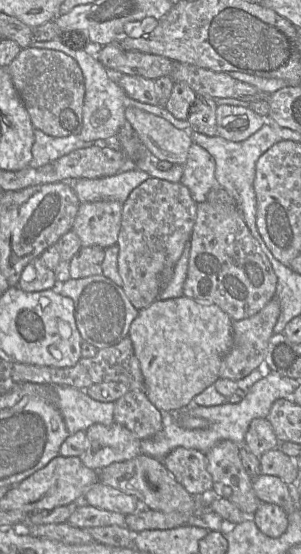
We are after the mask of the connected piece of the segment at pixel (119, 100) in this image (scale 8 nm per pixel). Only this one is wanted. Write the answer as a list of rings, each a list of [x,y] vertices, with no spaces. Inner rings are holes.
[[[53,39],[44,42],[33,42],[30,46],[41,49],[50,49],[60,51],[72,59],[79,65],[85,86],[85,96],[83,102],[83,125],[79,138],[85,142],[94,142],[100,139],[115,138],[120,129],[128,123],[125,117],[127,107],[136,107],[145,112],[154,114],[164,118],[176,128],[191,132],[191,125],[188,120],[179,120],[175,118],[165,106],[156,106],[142,103],[138,100],[130,98],[126,92],[117,84],[109,71],[97,59],[93,52],[76,51],[64,46],[59,40]]]

